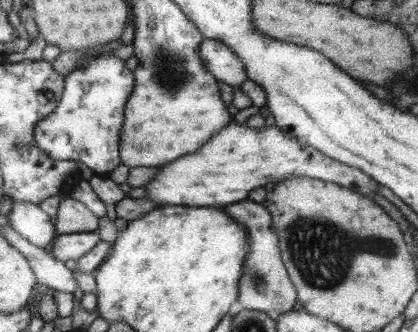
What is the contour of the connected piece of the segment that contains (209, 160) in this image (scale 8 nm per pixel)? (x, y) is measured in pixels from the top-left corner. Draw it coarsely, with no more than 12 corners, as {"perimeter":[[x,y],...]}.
{"perimeter":[[229,124],[146,186],[214,208],[287,177],[372,198],[370,174],[278,127]]}

